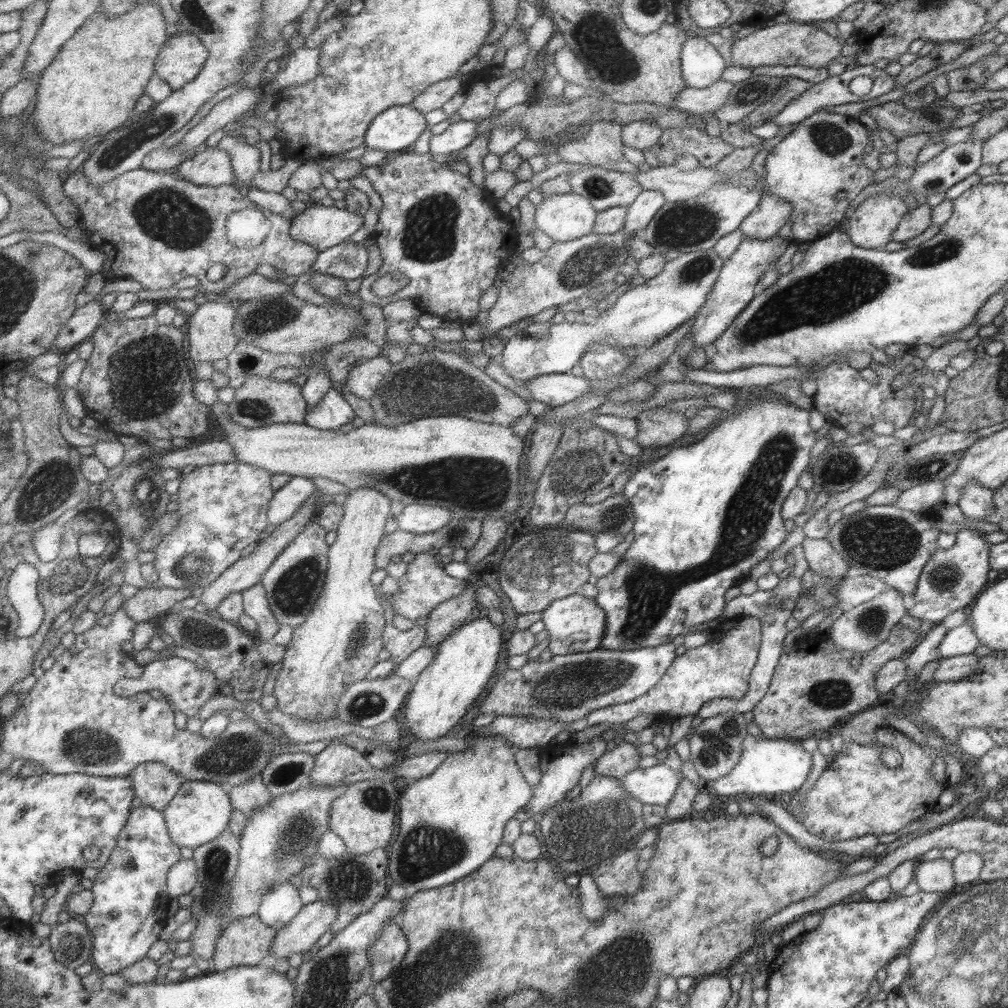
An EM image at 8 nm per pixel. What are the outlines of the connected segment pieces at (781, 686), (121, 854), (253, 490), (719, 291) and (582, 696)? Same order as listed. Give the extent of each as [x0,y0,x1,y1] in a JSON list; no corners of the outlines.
[[751,623,923,741],[80,805,182,975],[151,461,274,590],[686,234,792,347],[479,642,676,723]]

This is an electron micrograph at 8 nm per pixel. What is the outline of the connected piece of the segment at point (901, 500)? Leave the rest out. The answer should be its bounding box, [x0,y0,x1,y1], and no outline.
[894,480,943,514]

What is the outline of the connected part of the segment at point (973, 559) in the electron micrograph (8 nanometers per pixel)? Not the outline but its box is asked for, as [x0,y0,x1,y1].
[906,529,991,625]

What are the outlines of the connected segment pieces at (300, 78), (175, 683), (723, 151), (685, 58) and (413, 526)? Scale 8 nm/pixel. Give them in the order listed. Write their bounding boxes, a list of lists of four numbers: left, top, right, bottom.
[[262,46,321,95],[114,656,219,718],[641,127,733,167],[678,36,726,88],[393,504,452,535]]

